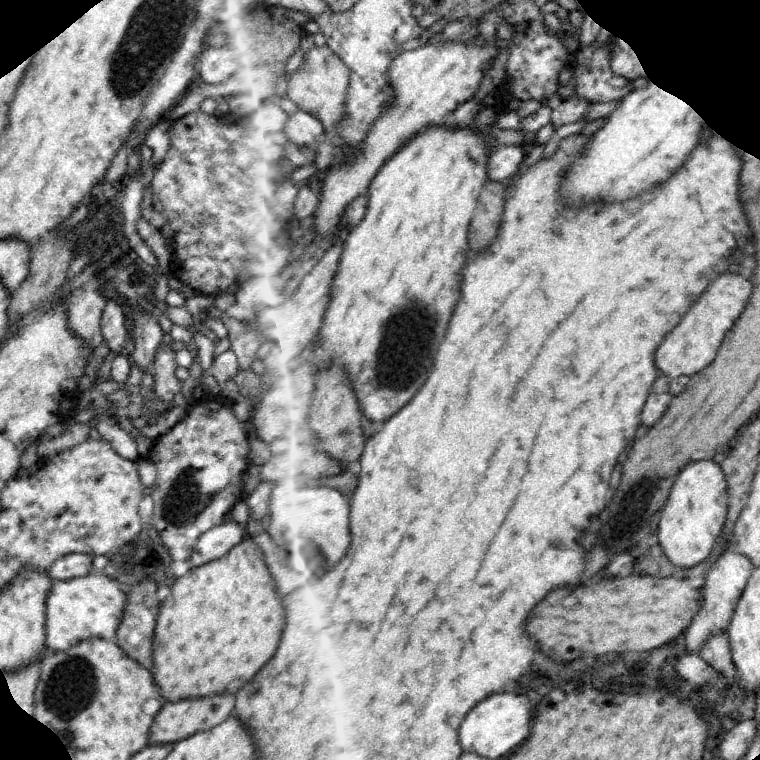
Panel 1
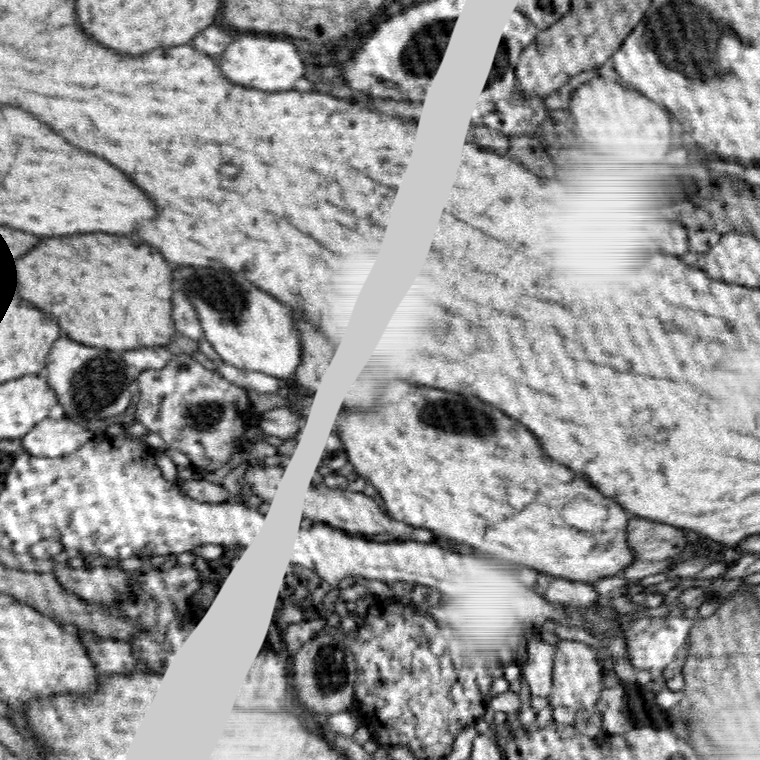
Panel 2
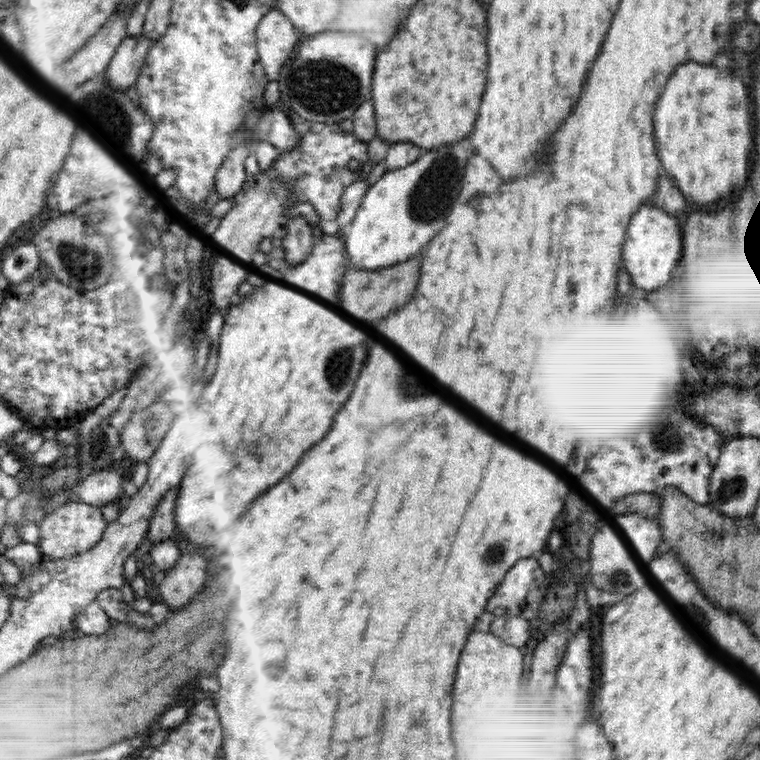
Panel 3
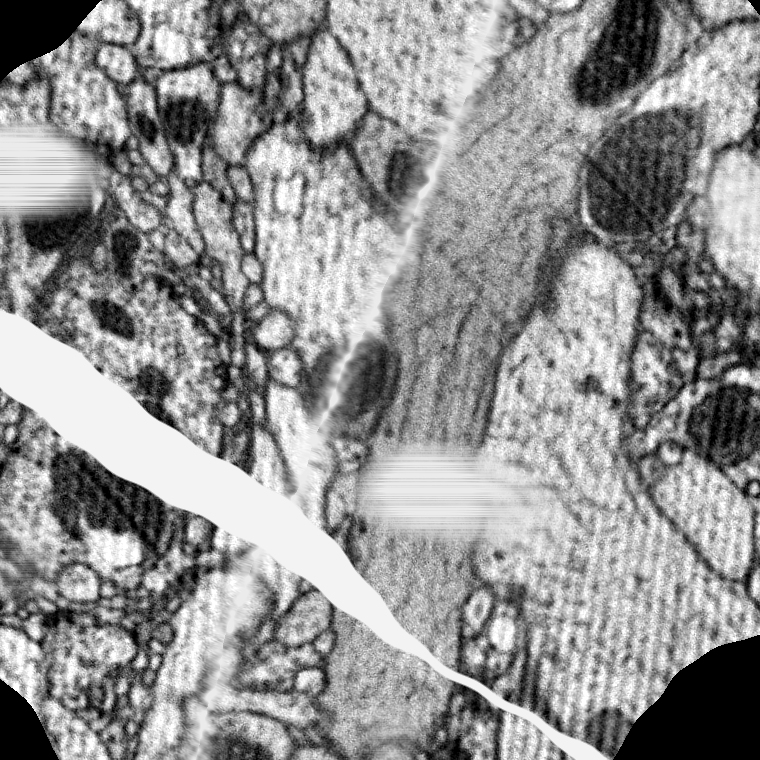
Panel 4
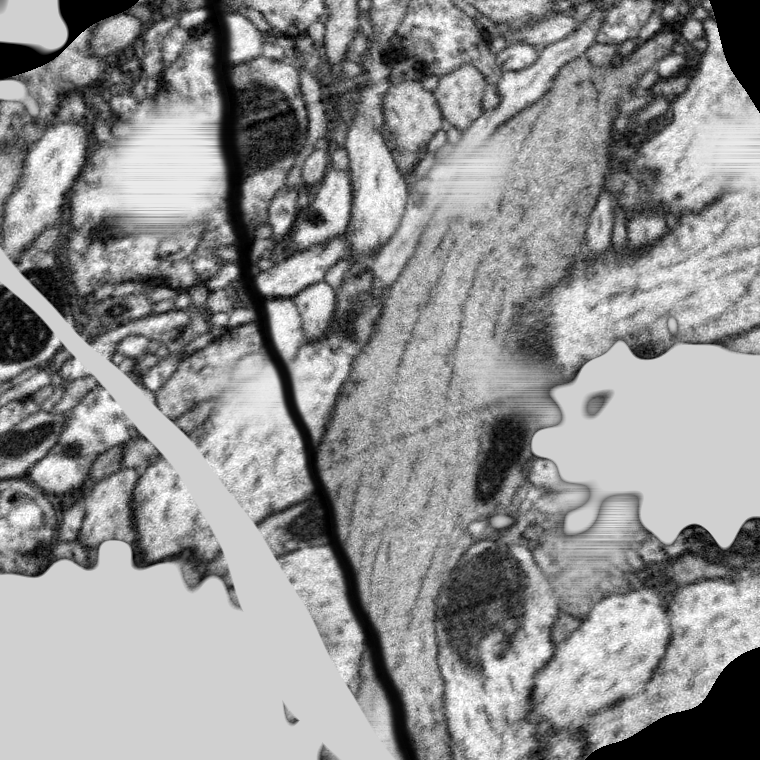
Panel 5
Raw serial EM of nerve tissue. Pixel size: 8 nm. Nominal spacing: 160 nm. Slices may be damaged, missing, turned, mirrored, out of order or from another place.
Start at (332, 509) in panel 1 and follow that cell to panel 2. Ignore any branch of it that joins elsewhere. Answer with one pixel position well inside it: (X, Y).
(251, 330)

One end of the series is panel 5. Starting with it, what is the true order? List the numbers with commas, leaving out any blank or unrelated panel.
5, 4, 3, 2, 1

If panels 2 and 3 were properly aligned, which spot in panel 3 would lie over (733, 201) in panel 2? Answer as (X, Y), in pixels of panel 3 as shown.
(544, 660)

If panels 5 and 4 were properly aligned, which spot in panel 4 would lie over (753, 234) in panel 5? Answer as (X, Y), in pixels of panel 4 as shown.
(626, 630)

